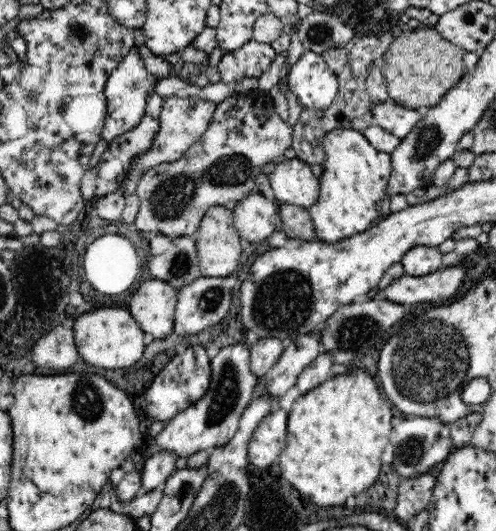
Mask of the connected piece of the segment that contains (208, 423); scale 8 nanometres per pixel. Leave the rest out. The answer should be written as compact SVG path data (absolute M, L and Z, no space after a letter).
M248 343L224 346L210 360L210 385L206 395L165 423L162 432L156 436L156 446L175 452L178 457L190 457L200 450L211 451L224 446L238 430L242 413L250 404L258 384L259 377L251 371L249 361Z

